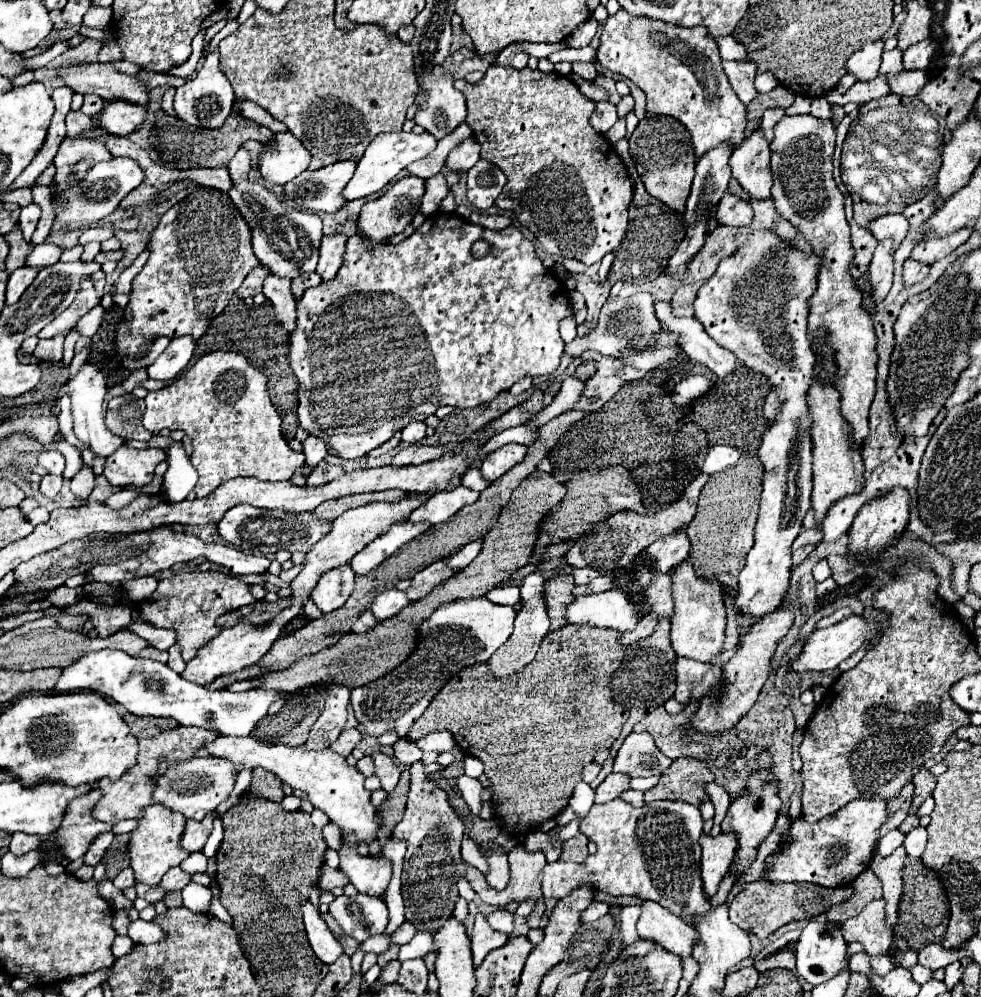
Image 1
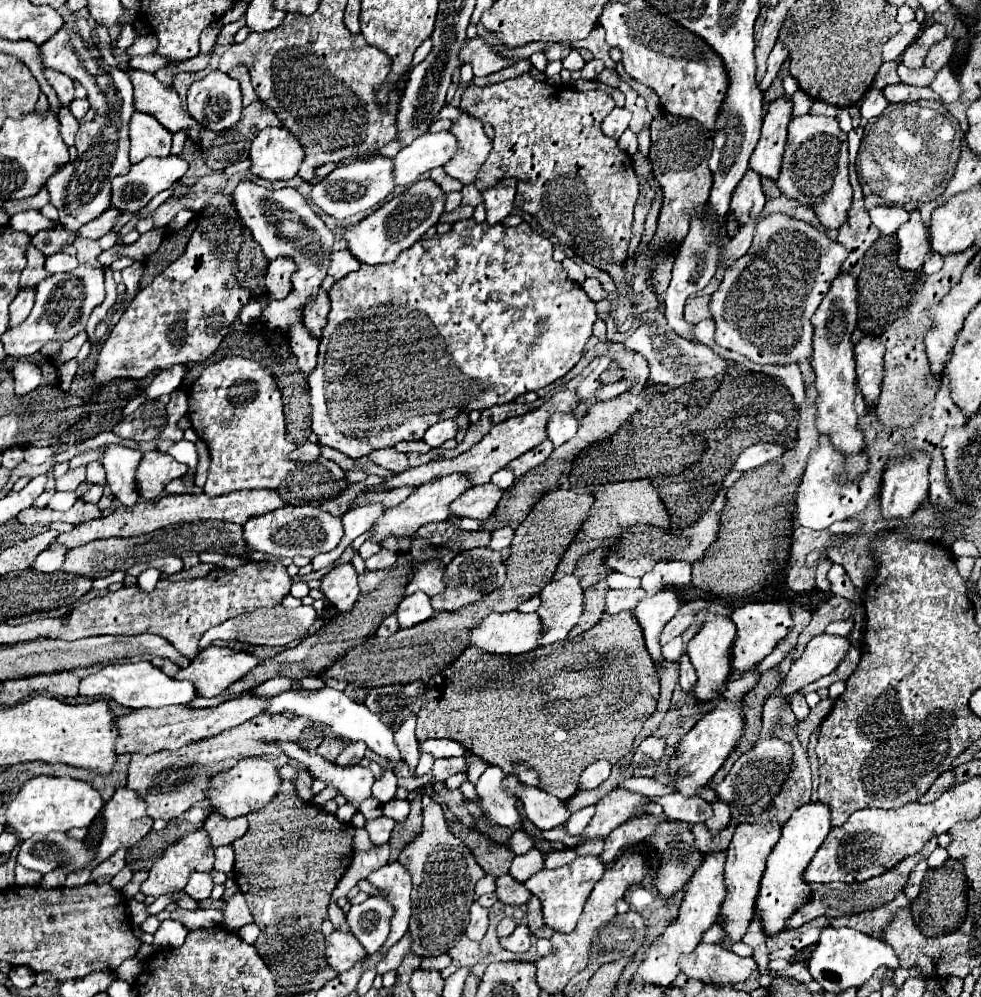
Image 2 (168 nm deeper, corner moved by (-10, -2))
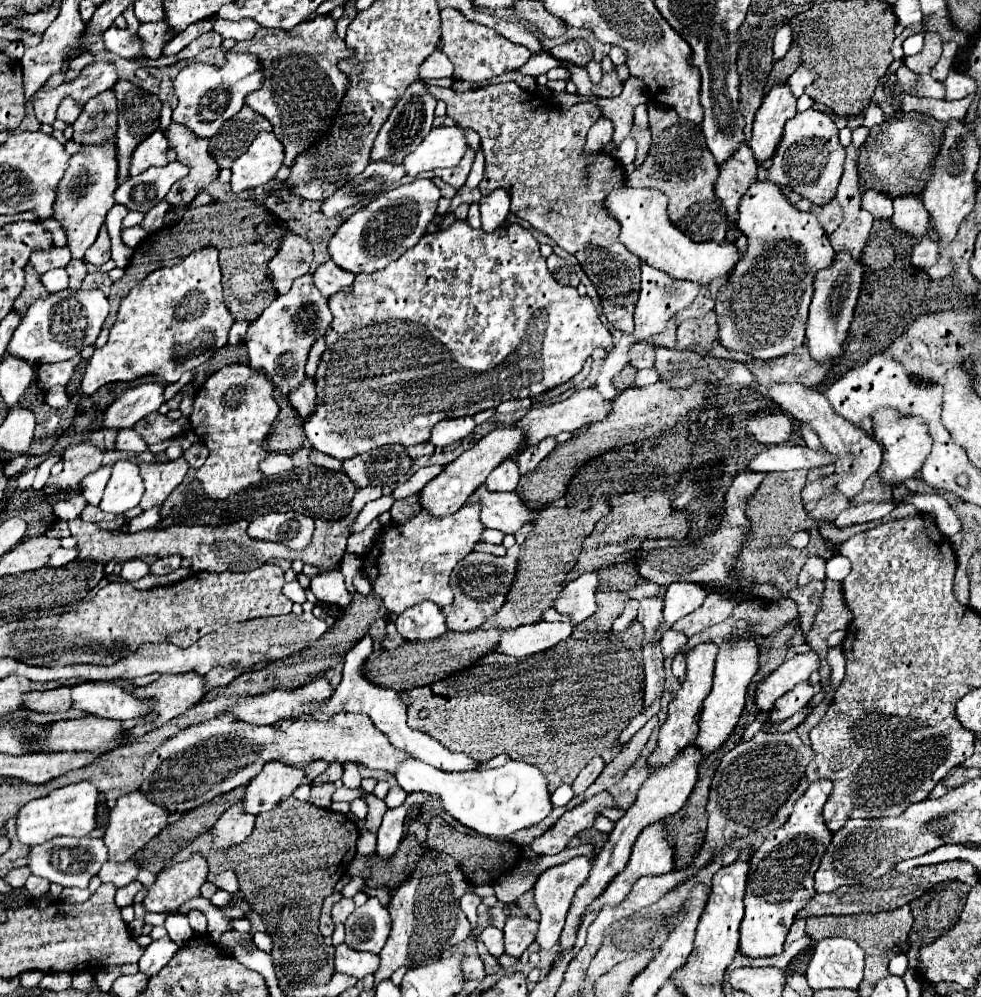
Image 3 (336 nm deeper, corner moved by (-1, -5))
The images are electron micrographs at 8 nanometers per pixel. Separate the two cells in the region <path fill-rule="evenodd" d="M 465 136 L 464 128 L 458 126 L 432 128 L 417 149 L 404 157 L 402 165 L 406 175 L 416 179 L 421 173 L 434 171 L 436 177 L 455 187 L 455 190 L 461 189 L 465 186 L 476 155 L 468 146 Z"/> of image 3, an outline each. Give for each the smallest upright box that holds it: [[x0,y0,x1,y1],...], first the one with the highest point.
[[404,126,468,179],[435,146,475,190]]

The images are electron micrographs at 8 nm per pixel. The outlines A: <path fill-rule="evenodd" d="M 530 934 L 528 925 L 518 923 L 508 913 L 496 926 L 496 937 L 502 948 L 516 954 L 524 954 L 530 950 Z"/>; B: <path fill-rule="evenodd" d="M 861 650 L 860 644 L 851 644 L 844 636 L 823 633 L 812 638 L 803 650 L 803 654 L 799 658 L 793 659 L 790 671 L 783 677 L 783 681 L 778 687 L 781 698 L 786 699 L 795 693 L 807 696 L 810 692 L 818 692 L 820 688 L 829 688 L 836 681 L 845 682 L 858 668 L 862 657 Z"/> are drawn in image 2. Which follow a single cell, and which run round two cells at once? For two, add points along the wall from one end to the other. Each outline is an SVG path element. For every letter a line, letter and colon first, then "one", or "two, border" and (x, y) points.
A: two, border (518, 923), (508, 935), (498, 938)
B: two, border (851, 644), (845, 656), (833, 671), (808, 683), (799, 692)

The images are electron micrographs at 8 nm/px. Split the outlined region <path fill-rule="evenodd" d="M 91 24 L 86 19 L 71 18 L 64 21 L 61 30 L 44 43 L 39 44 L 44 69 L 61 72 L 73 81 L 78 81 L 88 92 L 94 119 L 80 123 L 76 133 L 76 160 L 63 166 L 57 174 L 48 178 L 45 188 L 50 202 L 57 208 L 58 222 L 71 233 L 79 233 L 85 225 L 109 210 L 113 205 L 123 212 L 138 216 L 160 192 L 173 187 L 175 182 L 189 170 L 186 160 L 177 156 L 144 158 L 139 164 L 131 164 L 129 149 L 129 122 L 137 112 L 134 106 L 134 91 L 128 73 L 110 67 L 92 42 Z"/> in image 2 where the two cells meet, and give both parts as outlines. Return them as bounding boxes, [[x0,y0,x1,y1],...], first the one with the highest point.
[[39,18,137,233],[112,155,189,216]]

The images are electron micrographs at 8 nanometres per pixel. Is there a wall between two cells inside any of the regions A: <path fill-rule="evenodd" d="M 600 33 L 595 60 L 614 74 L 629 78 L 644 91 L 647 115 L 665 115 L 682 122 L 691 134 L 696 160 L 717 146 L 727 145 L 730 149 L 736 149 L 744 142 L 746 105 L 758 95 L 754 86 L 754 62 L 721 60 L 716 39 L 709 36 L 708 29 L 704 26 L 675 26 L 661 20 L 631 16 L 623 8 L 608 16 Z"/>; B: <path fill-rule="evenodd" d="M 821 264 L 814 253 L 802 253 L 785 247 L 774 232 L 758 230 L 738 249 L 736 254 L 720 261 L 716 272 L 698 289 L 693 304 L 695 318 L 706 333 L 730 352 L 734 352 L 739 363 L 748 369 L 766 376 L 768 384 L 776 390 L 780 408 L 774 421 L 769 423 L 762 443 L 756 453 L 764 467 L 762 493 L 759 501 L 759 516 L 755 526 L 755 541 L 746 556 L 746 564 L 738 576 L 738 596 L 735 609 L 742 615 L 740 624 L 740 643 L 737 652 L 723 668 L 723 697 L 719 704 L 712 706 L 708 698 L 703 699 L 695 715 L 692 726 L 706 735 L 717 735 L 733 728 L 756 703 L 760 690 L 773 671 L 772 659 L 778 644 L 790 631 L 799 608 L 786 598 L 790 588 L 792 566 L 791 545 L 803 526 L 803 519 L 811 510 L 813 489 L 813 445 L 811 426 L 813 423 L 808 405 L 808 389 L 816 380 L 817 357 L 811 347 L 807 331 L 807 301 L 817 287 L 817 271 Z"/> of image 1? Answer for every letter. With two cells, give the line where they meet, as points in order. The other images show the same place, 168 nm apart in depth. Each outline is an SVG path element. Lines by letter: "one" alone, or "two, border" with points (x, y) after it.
A: two, border (721, 60), (721, 68), (728, 78), (731, 89), (745, 105)
B: two, border (785, 594), (780, 603), (761, 615), (741, 635)

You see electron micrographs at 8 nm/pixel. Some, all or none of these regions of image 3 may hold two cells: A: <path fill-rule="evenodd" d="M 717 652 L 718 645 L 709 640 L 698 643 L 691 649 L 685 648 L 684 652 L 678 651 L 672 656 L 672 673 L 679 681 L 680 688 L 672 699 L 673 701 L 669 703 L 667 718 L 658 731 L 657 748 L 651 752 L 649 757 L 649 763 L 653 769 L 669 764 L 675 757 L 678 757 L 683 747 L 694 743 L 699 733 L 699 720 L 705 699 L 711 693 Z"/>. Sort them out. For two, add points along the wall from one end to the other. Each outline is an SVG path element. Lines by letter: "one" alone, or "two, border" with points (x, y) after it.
A: two, border (684, 651), (685, 676), (680, 684)

